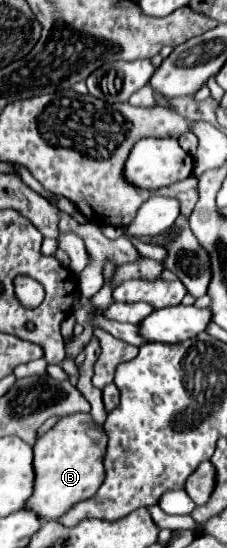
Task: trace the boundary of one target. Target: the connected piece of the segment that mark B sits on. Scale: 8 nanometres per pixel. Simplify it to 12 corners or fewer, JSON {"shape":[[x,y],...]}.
{"shape":[[61,418],[33,446],[25,502],[57,522],[105,478],[107,434]]}

